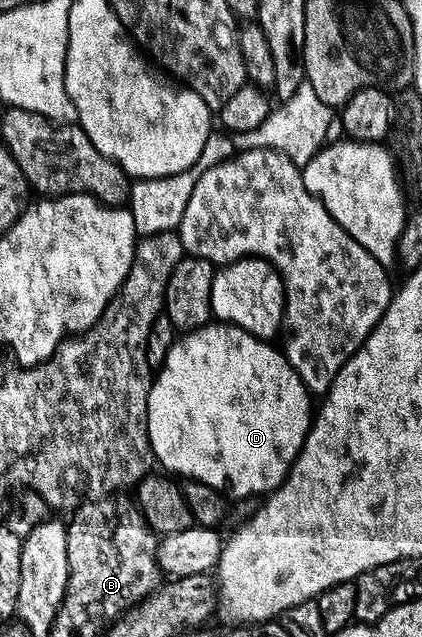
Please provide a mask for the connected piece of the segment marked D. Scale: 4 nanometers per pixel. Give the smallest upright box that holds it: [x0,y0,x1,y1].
[147,322,311,498]

